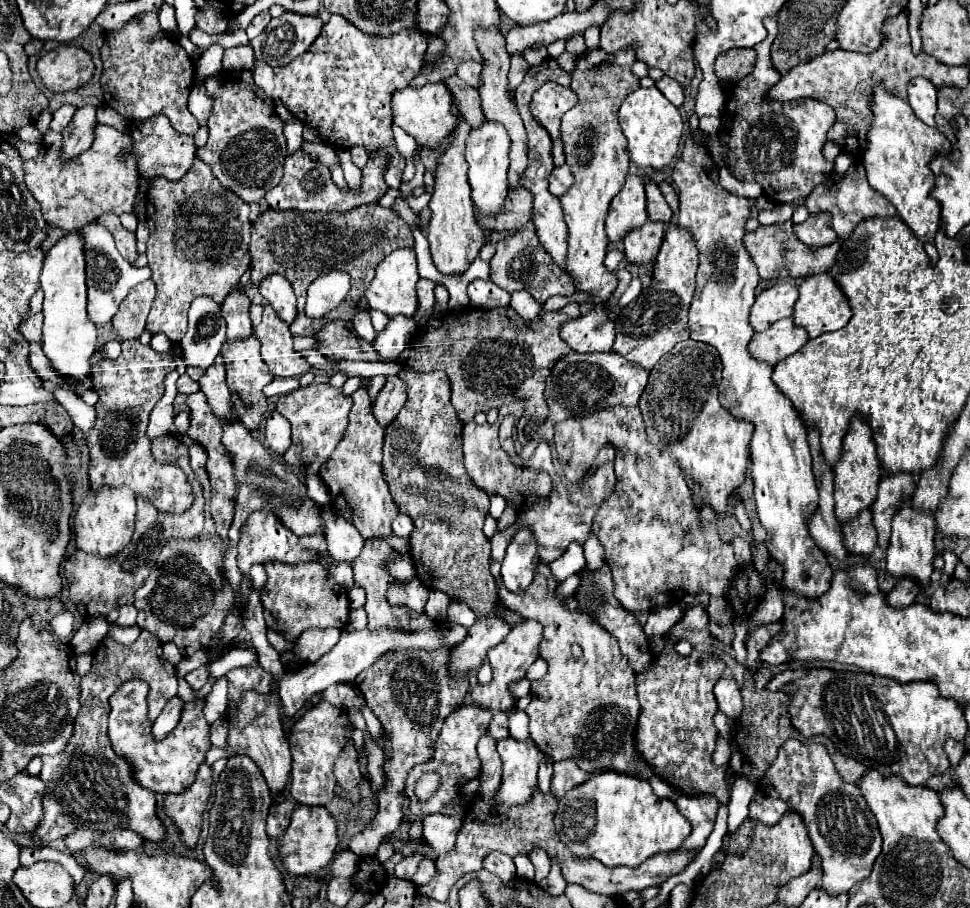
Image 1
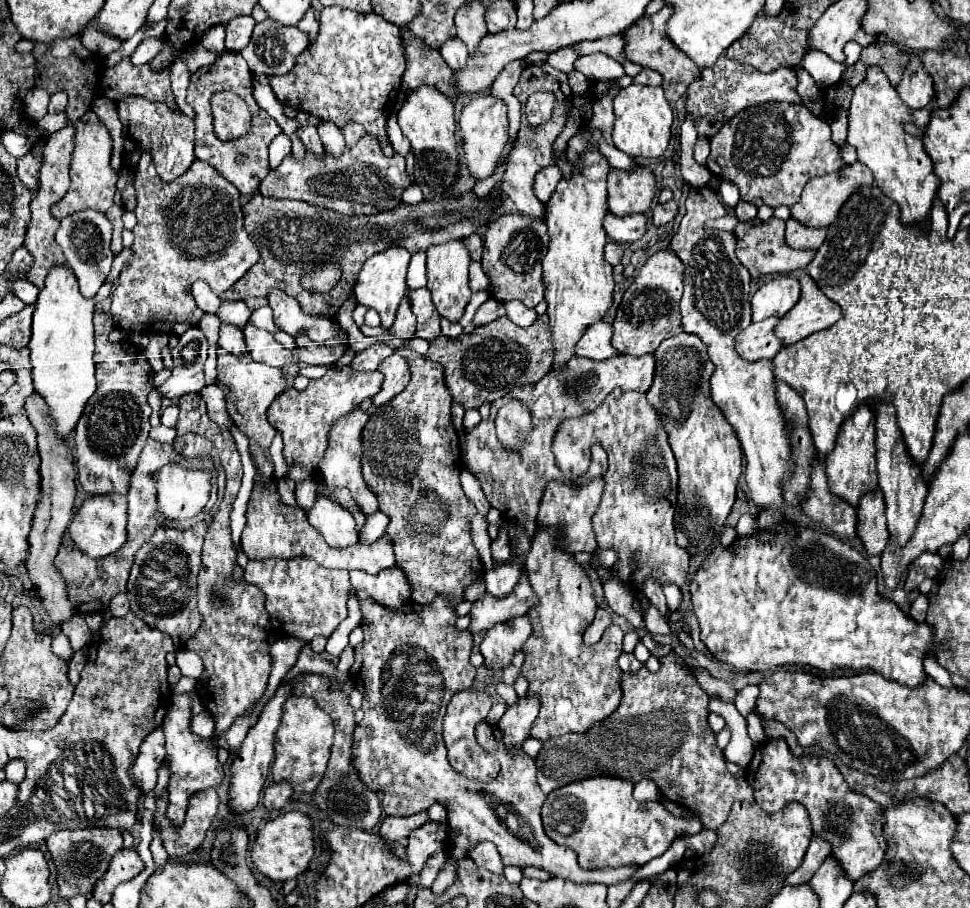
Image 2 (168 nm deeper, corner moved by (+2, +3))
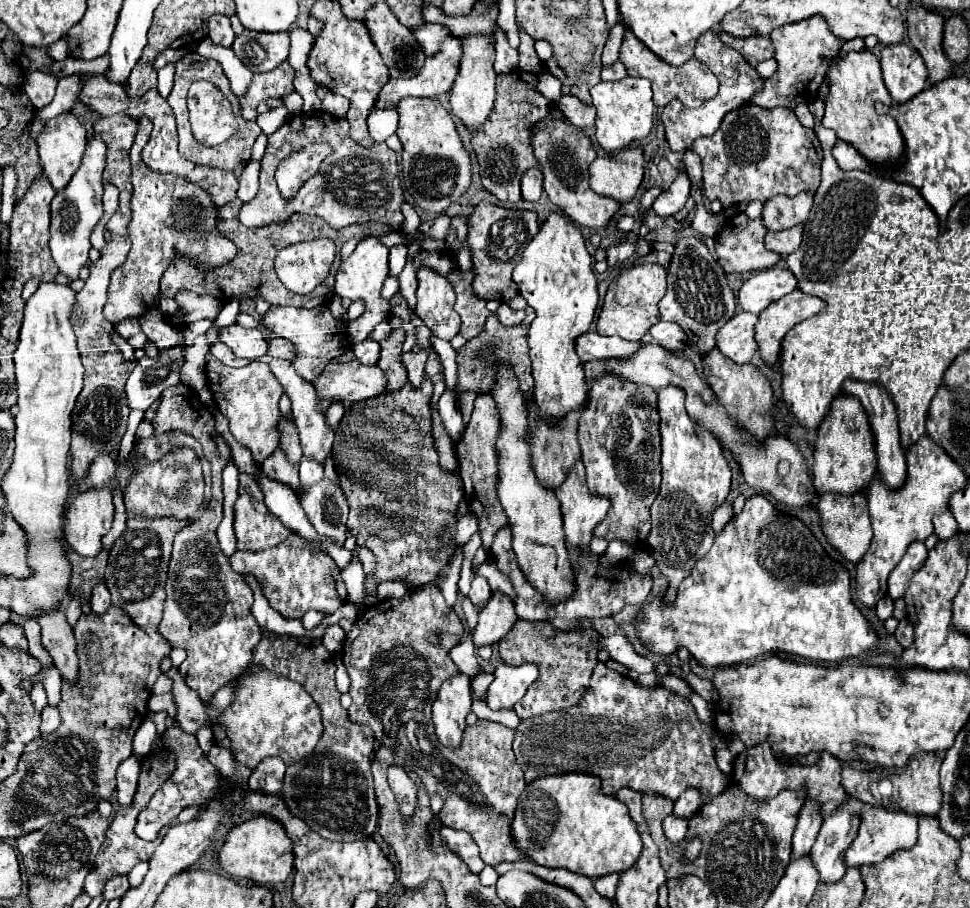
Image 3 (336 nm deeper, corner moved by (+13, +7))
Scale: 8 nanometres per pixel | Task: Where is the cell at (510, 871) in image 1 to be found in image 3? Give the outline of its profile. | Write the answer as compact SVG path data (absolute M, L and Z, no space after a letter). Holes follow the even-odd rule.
M441 826L439 834L443 836L443 842L447 844L447 848L451 848L455 854L459 854L463 858L463 862L471 868L473 874L479 874L485 868L485 862L479 856L479 848L477 848L475 840L471 840L471 836L467 832Z

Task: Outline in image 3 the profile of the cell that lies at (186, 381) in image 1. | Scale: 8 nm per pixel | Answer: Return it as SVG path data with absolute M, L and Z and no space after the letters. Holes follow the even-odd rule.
M128 318L114 325L114 329L125 339L142 332L140 323L136 318Z

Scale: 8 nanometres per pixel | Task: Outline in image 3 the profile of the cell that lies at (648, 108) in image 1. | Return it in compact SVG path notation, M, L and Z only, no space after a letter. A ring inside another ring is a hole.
M623 78L617 82L599 82L591 88L593 106L597 108L597 142L607 152L619 152L633 142L645 140L655 122L655 104L651 94L651 82L643 78Z

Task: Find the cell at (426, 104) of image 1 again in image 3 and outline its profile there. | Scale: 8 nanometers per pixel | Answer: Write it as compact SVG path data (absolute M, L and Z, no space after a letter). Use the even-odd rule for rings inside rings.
M407 96L397 104L399 128L397 136L403 142L403 182L411 202L421 208L441 214L451 202L455 202L471 182L469 154L463 148L455 122L443 104L435 98L413 98Z

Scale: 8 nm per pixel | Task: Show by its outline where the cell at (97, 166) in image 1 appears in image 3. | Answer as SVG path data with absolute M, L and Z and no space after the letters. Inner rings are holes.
M63 112L45 124L43 132L37 138L37 150L39 150L39 162L45 170L45 174L49 176L55 192L61 192L69 184L73 174L79 170L81 160L85 156L87 142L89 142L89 138L87 138L85 126L71 112Z

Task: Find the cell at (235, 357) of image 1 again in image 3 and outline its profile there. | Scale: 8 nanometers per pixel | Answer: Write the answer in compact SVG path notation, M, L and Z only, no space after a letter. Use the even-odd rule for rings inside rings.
M207 354L205 376L207 376L207 388L213 392L219 412L229 420L231 434L239 444L247 446L253 452L255 460L261 464L279 446L279 436L277 436L279 406L277 404L283 394L279 380L263 362L255 360L241 368L229 368L217 358L213 358L211 354Z

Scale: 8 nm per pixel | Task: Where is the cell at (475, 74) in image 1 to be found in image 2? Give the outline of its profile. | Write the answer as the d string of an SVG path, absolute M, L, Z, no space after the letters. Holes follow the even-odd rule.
M458 38L446 40L446 44L440 46L440 54L442 54L442 58L446 60L446 64L448 64L452 70L458 70L458 68L464 68L464 66L466 66L468 48L466 48L466 44L462 44L462 40L458 40Z

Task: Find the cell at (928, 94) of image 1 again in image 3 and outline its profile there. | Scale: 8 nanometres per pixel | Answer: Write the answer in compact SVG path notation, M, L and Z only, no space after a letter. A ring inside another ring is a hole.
M901 42L881 50L883 80L897 104L903 104L927 88L927 68L915 48Z

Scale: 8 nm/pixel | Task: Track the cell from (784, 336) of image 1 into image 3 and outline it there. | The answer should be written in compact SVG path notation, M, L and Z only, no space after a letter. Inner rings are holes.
M749 312L735 314L717 332L717 348L737 364L751 362L753 354L757 352L755 324L757 324L755 314L749 314Z

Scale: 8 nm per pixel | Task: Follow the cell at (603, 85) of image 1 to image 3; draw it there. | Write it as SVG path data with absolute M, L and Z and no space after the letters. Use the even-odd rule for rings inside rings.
M561 212L549 214L533 242L525 248L521 264L515 266L513 280L519 286L519 294L537 314L527 334L535 378L535 402L543 416L563 418L587 400L589 388L583 362L575 354L575 338L589 330L599 302L593 258L587 252L581 230L569 216Z

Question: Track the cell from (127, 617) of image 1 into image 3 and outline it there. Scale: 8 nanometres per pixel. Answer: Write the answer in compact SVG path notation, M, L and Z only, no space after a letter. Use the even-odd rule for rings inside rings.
M99 582L99 584L93 588L91 608L93 608L93 612L97 612L97 614L105 614L109 606L111 606L111 594L109 594L107 586L105 586L103 582Z

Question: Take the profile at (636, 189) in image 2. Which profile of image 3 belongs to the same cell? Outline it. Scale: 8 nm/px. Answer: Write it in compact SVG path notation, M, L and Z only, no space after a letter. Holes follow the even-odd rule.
M625 148L623 152L595 158L589 168L591 190L617 202L631 202L643 180L645 160L641 148Z

